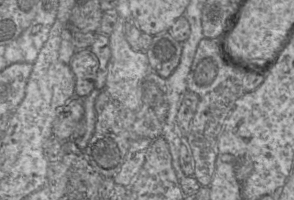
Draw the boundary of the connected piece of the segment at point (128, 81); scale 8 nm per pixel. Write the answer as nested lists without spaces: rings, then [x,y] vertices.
[[[118,19],[109,35],[110,59],[103,90],[122,107],[136,111],[142,105],[143,82],[152,72],[144,51],[134,51],[125,38],[124,21]]]

